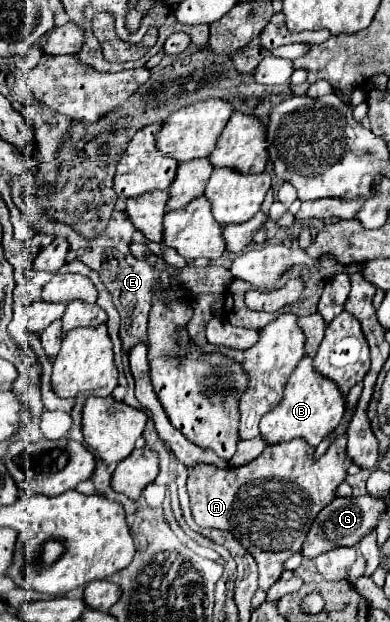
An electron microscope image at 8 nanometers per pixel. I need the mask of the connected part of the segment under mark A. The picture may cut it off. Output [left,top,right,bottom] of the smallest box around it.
[187,436,351,590]

